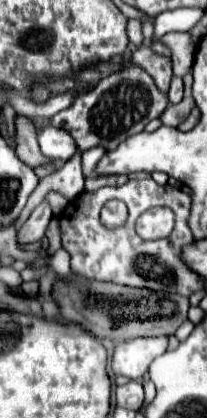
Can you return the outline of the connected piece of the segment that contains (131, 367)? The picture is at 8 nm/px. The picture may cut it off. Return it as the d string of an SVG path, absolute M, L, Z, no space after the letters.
M168 336L160 338L134 338L116 346L112 356L112 370L118 376L138 380L148 372L154 358L166 352Z

